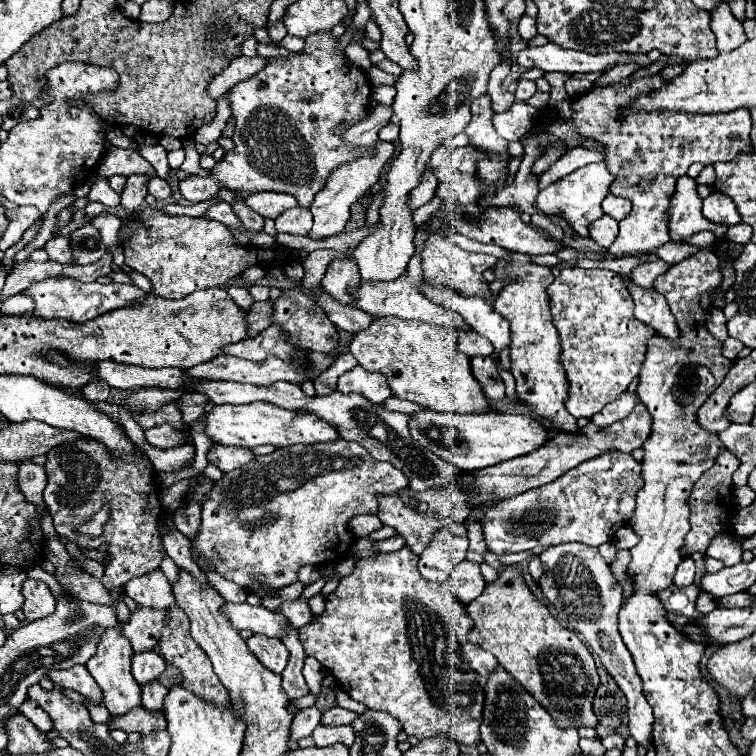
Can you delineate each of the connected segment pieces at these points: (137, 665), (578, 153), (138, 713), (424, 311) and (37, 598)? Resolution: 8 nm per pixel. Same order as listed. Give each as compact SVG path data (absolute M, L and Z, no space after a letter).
M155 650L135 652L131 662L133 662L131 664L133 666L133 676L139 684L147 684L147 682L159 678L159 674L165 670L165 660Z
M577 147L570 150L557 160L546 172L539 177L538 187L545 189L551 183L570 174L587 164L604 160L604 154L595 150Z
M143 706L133 708L131 712L127 712L127 716L111 716L107 720L109 728L119 728L125 732L139 732L141 736L145 736L147 732L159 732L165 730L165 720L163 720L163 712L147 712Z
M423 232L415 234L417 252L409 260L409 268L403 276L399 276L397 280L391 280L391 282L361 282L357 288L351 288L349 294L353 298L353 304L371 316L397 316L401 320L421 320L421 322L429 322L429 324L437 324L437 326L453 326L455 330L467 330L469 326L465 324L465 320L459 314L433 304L417 286L423 280L423 270L419 266L419 246L423 244L423 240L425 240Z
M27 578L23 582L23 596L25 596L23 612L29 622L45 618L55 612L55 596L51 594L51 590L47 588L45 582Z

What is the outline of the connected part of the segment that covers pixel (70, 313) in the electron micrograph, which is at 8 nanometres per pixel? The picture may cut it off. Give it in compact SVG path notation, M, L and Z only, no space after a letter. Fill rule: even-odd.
M65 276L35 282L27 290L23 290L23 294L31 296L35 302L35 308L29 314L39 316L39 318L65 318L65 320L73 320L73 322L93 320L109 310L123 308L145 296L145 292L133 284L97 284L97 282L85 284L85 282L77 282L73 278L65 278Z

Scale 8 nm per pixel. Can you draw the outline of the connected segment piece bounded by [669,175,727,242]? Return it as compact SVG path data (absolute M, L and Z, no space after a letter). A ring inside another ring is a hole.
M685 175L677 182L675 198L669 208L669 234L671 240L681 242L685 236L691 236L701 230L709 230L715 236L725 236L727 226L717 226L705 220L701 214L701 198L697 194L697 182Z

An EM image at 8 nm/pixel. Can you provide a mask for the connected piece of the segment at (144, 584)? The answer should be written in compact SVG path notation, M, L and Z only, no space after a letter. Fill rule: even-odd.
M161 568L137 576L125 584L125 594L131 596L139 606L147 608L171 608L175 606L175 596L171 592L171 584Z

